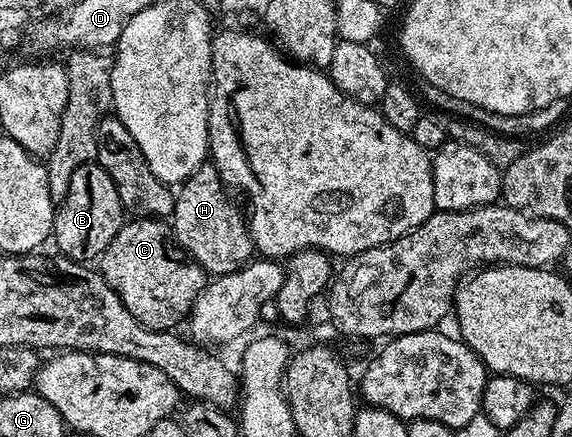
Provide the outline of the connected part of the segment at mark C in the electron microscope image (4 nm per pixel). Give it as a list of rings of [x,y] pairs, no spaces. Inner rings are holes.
[[[133,218],[121,225],[119,234],[111,238],[111,246],[99,257],[99,271],[105,281],[119,294],[123,306],[145,328],[156,332],[176,329],[177,323],[184,321],[192,313],[193,304],[205,289],[207,273],[194,260],[189,259],[177,246],[170,225],[165,220],[152,218]]]

